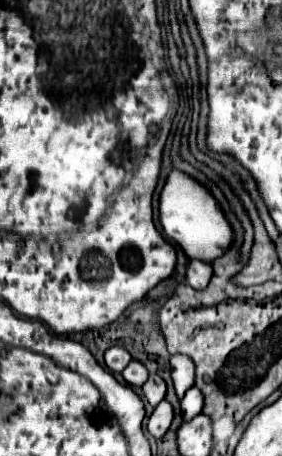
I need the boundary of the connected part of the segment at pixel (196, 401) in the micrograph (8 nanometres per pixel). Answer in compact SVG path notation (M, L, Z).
M190 387L190 389L186 391L186 395L184 395L184 399L180 401L180 407L182 407L182 419L184 419L184 421L194 419L194 417L202 411L202 405L204 405L204 401L202 401L200 389Z

